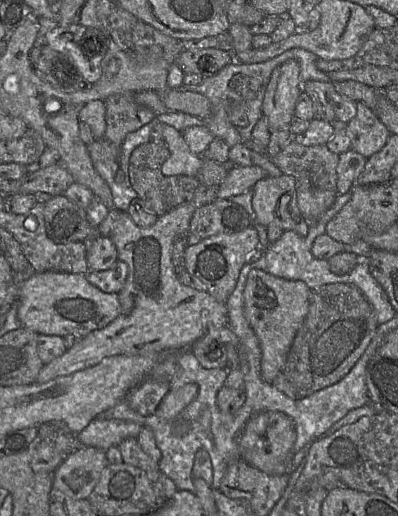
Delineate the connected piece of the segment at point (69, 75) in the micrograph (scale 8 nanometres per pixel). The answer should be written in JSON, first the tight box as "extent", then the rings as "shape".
{"extent":[29,17,96,93],"shape":[[[37,17],[37,20],[40,26],[39,35],[29,52],[29,59],[36,75],[41,80],[65,93],[81,91],[96,83],[94,81],[92,83],[88,83],[81,72],[75,67],[70,57],[49,47],[46,39],[46,33],[58,27],[57,20],[51,20],[45,17]]]}

